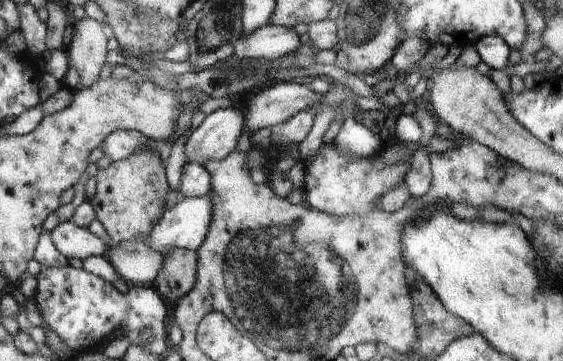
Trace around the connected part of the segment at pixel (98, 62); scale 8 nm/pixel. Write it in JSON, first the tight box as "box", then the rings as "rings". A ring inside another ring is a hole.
{"box":[68,17,106,89],"rings":[[[89,17],[78,21],[68,52],[69,68],[79,76],[77,88],[85,89],[100,79],[106,59],[104,27]]]}

